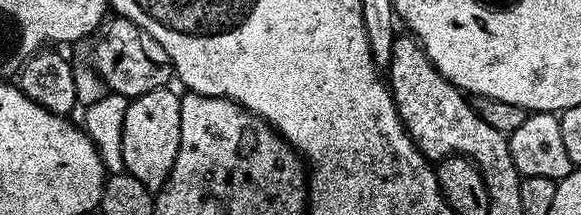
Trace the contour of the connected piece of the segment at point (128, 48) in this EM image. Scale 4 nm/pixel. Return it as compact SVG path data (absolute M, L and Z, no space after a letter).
M114 16L112 20L100 30L96 38L97 46L93 49L93 61L91 60L92 68L105 84L106 90L110 94L118 93L124 99L132 99L147 95L147 91L166 88L170 84L169 80L172 82L175 77L167 51L163 51L163 47L159 47L159 43L155 43L147 31L126 17Z

